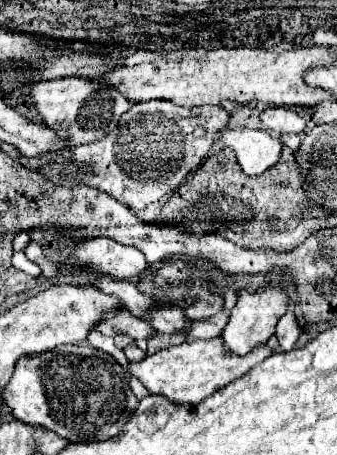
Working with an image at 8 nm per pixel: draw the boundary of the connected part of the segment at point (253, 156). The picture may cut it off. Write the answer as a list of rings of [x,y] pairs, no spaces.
[[[225,128],[221,130],[221,142],[235,152],[235,158],[245,174],[263,174],[277,164],[283,144],[267,130],[249,128]]]

